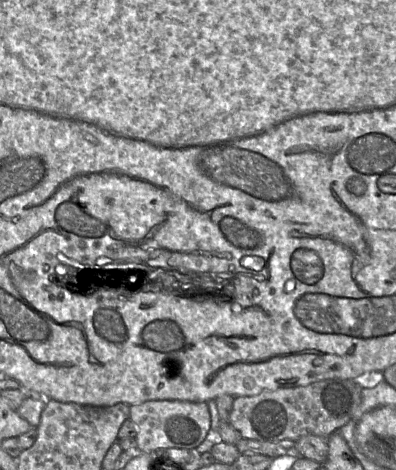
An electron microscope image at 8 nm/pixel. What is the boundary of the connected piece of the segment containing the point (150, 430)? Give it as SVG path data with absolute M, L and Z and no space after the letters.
M151 400L130 405L129 419L136 426L137 448L142 453L155 453L165 448L197 448L211 430L207 402Z

